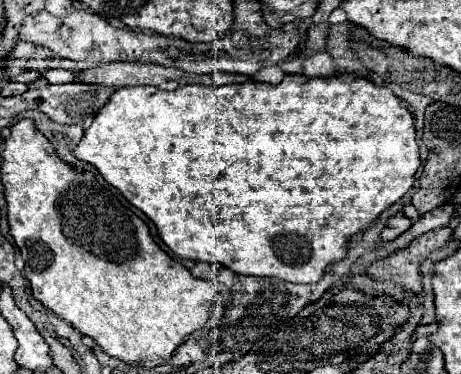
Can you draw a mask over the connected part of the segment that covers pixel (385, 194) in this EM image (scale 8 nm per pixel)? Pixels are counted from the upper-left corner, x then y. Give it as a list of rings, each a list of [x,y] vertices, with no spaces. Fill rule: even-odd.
[[[284,75],[278,85],[246,81],[240,85],[234,83],[220,87],[184,85],[174,91],[164,91],[158,87],[116,89],[110,101],[94,117],[92,125],[84,131],[82,141],[74,149],[74,157],[94,165],[112,187],[116,187],[136,209],[140,209],[158,227],[160,239],[172,249],[174,255],[190,261],[218,263],[240,275],[280,279],[288,283],[318,283],[334,261],[346,257],[350,239],[356,233],[366,231],[384,209],[394,205],[412,189],[414,175],[420,167],[412,113],[400,105],[400,99],[388,87],[380,87],[366,77],[344,81],[340,77],[306,75]]]

